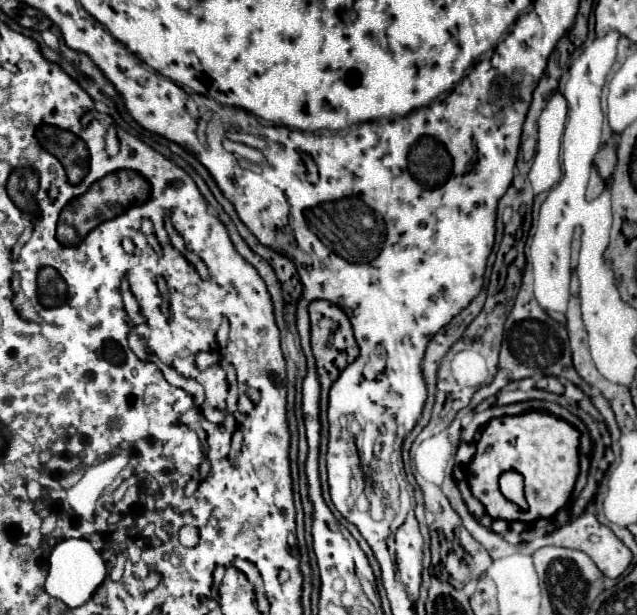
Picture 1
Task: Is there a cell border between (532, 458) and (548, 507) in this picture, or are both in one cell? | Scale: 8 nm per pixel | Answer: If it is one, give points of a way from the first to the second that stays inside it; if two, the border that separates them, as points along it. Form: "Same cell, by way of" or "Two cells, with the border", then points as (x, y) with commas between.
Same cell, by way of (548, 479)

